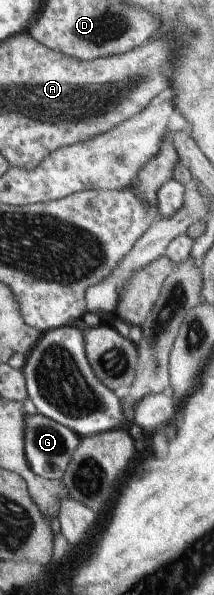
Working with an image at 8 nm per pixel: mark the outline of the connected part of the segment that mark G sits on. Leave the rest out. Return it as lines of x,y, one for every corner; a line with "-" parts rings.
37,412
35,414
26,413
26,432
24,432
24,450
26,460
34,474
45,479
61,480
70,464
72,454
80,442
80,437
70,430
68,426
44,416

